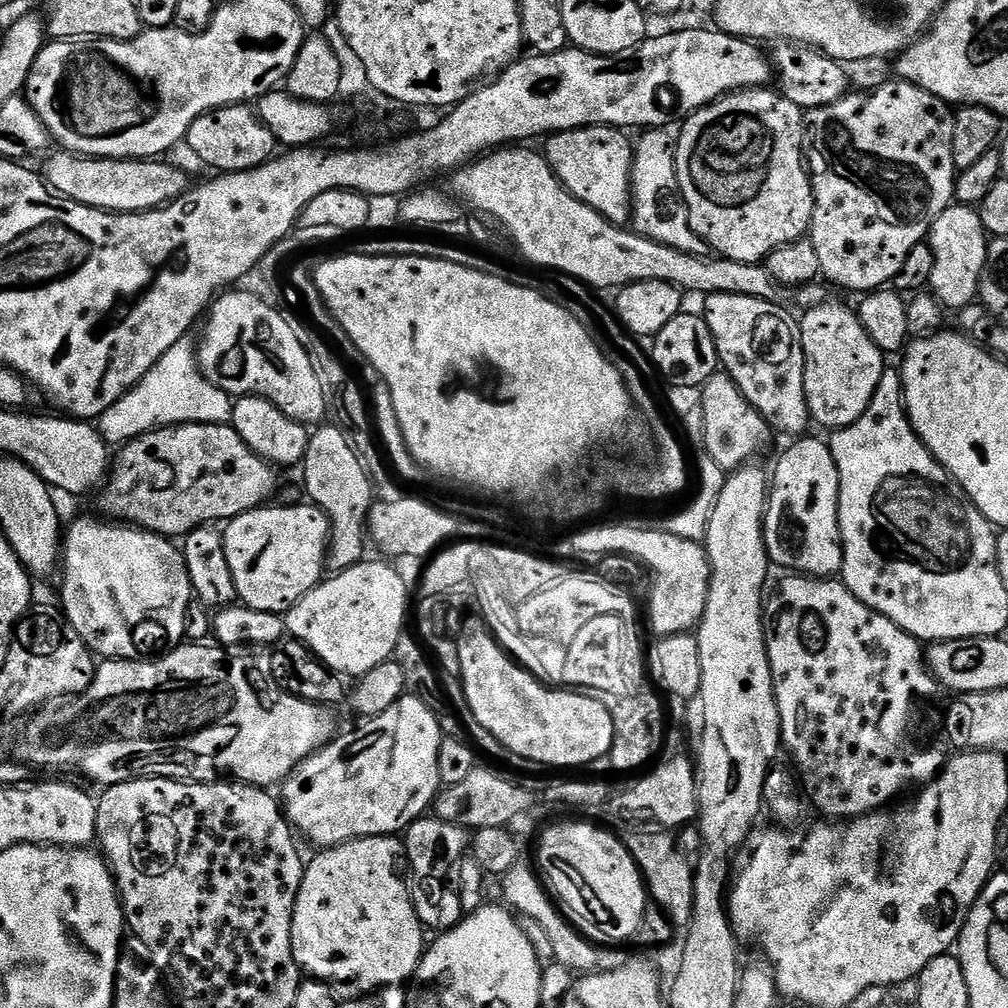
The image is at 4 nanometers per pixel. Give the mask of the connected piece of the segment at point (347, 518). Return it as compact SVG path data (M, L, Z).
M340 426L324 427L317 427L309 435L302 469L304 468L304 488L309 496L307 499L328 515L330 531L326 568L329 573L335 574L345 572L365 559L366 521L374 503L374 485L368 477L368 471L364 469L360 455L348 441L347 431Z

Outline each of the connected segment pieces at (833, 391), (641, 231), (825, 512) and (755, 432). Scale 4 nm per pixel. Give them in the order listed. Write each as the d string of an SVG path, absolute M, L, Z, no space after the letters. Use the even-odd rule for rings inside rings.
M832 303L809 308L798 320L804 351L804 393L808 415L827 430L850 426L866 414L866 406L870 406L886 367L885 353L874 346L859 315L844 304Z
M648 130L634 144L632 154L632 218L631 227L640 236L650 238L654 242L662 242L674 250L682 250L686 254L708 256L708 243L694 230L688 221L688 211L684 195L676 173L676 154L674 140L664 130Z
M805 435L796 438L780 456L776 469L770 472L768 507L764 510L764 541L768 559L773 565L788 568L789 573L801 576L832 578L844 567L844 543L840 540L840 515L838 514L838 466L834 454L822 439Z
M723 370L716 371L704 383L700 406L705 414L702 447L708 451L707 459L714 461L726 474L731 474L755 461L752 459L774 439L772 429L758 414L758 410L754 410L754 406L746 402L742 390L734 386L734 382Z

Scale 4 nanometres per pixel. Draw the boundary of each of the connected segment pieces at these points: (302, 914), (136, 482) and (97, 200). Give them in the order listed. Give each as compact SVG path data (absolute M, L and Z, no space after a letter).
M367 836L357 840L348 840L345 844L339 844L333 848L325 848L315 853L317 856L307 861L304 877L298 890L298 898L292 915L292 953L296 959L296 965L300 967L305 977L313 980L321 980L330 985L341 1001L359 1000L361 996L370 996L379 992L381 988L395 988L403 985L403 980L411 981L416 974L416 967L426 951L426 929L416 917L414 902L412 901L412 890L409 880L409 865L407 850L404 849L403 839L396 836Z
M231 423L227 424L171 424L169 428L156 428L152 432L144 432L136 439L127 441L119 449L120 457L115 457L114 463L111 465L110 471L106 477L106 483L99 489L100 508L105 517L111 518L116 522L123 522L129 526L143 528L145 532L157 532L159 536L167 536L169 538L183 538L189 532L193 532L200 524L210 524L213 522L227 522L233 520L235 516L240 516L244 512L249 512L255 508L267 505L268 500L276 492L276 472L277 469L268 461L263 460L258 454L254 454L254 450L250 450L250 446L246 446L246 442L242 442L242 438L232 428Z
M67 150L56 153L44 164L42 179L53 192L106 212L150 212L181 196L190 187L188 176L172 164L159 159L105 160L77 158Z

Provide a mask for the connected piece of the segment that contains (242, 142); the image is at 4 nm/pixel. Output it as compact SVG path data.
M231 104L228 108L215 108L213 112L203 112L190 126L186 145L204 164L216 168L217 173L245 172L247 168L257 168L273 159L278 145L274 134L260 121L251 107Z

